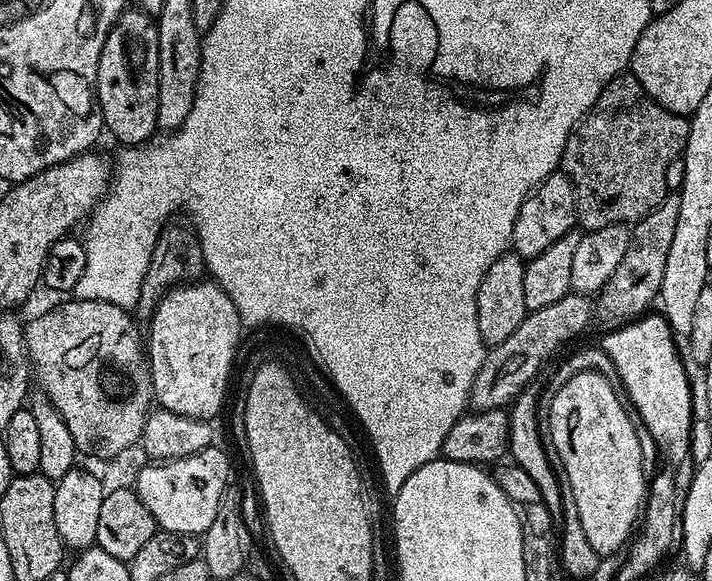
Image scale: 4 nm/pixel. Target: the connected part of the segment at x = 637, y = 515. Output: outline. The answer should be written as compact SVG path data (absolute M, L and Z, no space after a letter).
M600 370L580 372L574 374L562 386L558 394L555 394L553 404L550 406L549 430L553 434L555 449L562 458L570 487L574 492L578 522L582 522L582 531L597 554L601 558L608 558L620 547L623 549L629 543L641 519L642 509L646 504L646 481L642 476L642 449L639 446L637 425L621 393L617 389L617 393L612 389L613 381L611 379L608 381L603 374L604 372Z

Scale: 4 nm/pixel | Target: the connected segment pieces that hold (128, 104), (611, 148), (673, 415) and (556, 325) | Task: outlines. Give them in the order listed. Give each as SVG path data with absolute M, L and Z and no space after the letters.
M127 9L122 12L116 24L107 36L106 42L103 44L102 54L99 56L98 74L96 75L96 101L100 103L100 117L104 119L104 128L119 143L124 146L139 146L153 139L154 133L157 131L156 123L158 122L158 30L157 23L151 15L141 12L139 9Z
M621 74L612 79L602 94L598 94L594 106L590 106L588 113L577 122L560 160L560 168L576 195L576 224L584 232L593 232L602 230L607 224L631 226L653 212L669 195L666 166L683 157L689 123L689 117L679 116L655 104L646 90L642 90L636 76Z
M645 314L605 331L608 333L604 336L602 349L608 356L611 370L616 371L615 379L624 383L622 392L627 403L634 412L636 407L635 415L650 432L656 448L664 448L664 452L668 452L668 460L680 460L680 456L684 456L684 448L690 450L690 430L694 419L692 388L688 385L688 372L672 341L673 329L663 315L652 315Z
M569 294L562 297L552 306L542 306L542 310L531 310L524 321L506 338L506 342L495 345L486 355L482 367L472 383L468 399L475 411L503 409L512 403L520 392L529 387L528 384L540 372L540 367L556 352L559 344L567 342L584 328L586 316L591 317L594 304L587 295Z

